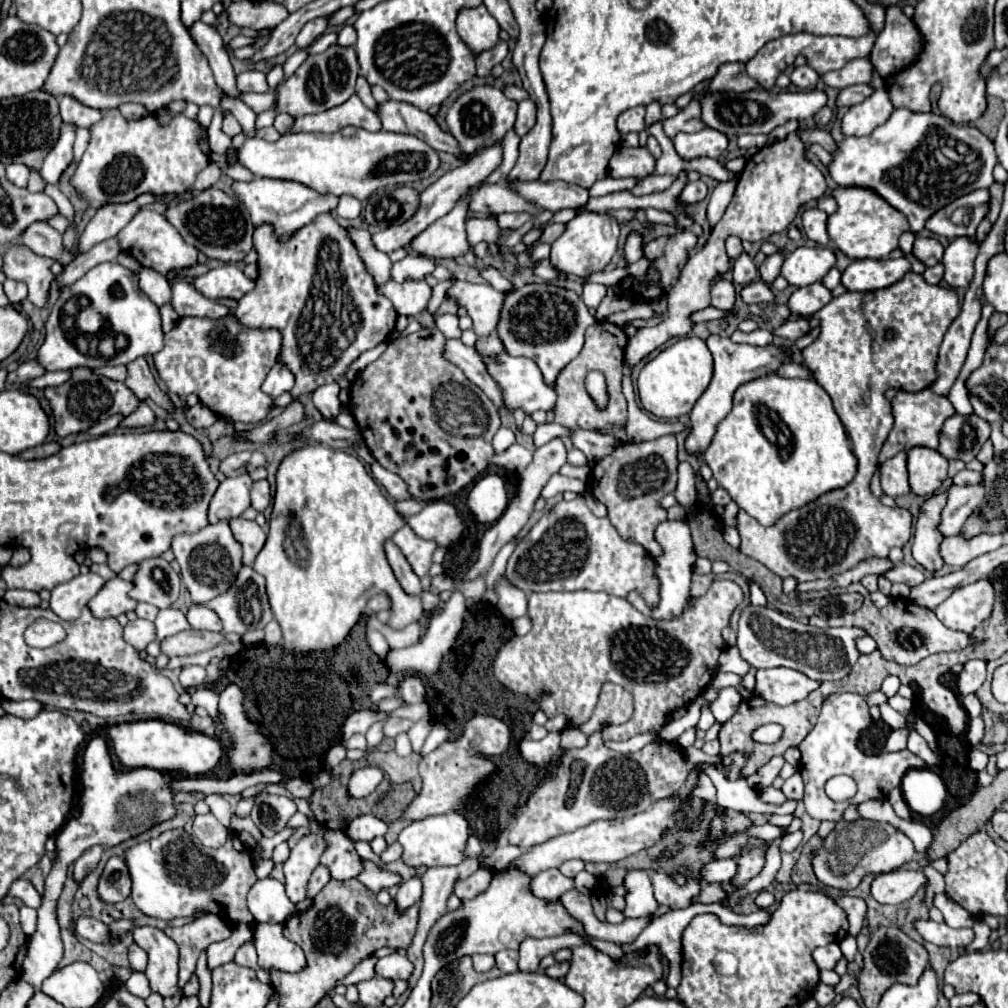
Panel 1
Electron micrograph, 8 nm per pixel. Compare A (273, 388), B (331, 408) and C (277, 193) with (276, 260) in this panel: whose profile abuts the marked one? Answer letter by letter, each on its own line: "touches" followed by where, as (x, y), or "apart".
A: touches (290, 371)
B: touches (324, 384)
C: touches (296, 230)

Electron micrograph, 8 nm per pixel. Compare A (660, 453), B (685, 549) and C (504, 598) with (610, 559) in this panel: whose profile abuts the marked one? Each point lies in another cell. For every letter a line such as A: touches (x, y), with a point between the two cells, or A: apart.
A: touches (626, 538)
B: touches (656, 588)
C: touches (514, 586)

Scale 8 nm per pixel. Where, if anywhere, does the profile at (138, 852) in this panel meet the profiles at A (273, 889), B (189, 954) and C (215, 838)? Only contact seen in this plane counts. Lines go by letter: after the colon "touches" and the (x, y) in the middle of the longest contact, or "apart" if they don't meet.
A: touches (247, 905)
B: touches (221, 918)
C: touches (204, 844)

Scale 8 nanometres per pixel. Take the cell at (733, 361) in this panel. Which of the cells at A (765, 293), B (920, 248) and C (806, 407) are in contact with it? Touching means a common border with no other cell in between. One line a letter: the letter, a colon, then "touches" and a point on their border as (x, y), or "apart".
A: apart
B: apart
C: touches (732, 404)

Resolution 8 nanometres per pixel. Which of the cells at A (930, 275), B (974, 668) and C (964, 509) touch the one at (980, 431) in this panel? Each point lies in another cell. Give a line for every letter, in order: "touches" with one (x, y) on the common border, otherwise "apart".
A: apart
B: apart
C: apart

